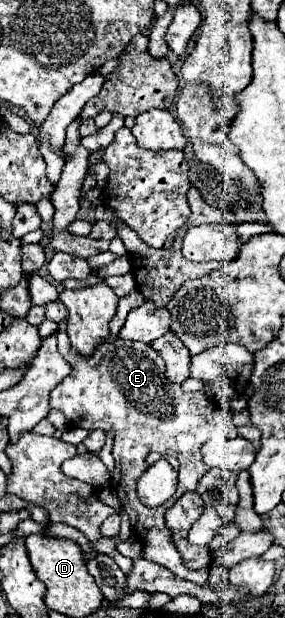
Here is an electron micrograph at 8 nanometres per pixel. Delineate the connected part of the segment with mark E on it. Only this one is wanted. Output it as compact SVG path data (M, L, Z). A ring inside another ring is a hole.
M65 331L57 333L61 355L71 363L73 371L51 393L51 407L63 411L69 427L107 429L113 431L113 459L115 471L111 487L121 499L123 511L129 515L133 537L143 545L143 557L173 571L177 577L207 583L208 569L191 569L183 563L181 553L173 543L173 535L165 525L165 511L187 491L195 491L199 479L209 471L201 461L199 447L213 431L213 415L221 409L205 393L185 393L165 375L161 355L147 343L115 339L101 343L91 357L81 357L71 351ZM151 451L173 455L179 459L179 485L175 495L159 509L149 509L137 499L137 477L145 471L145 457Z

